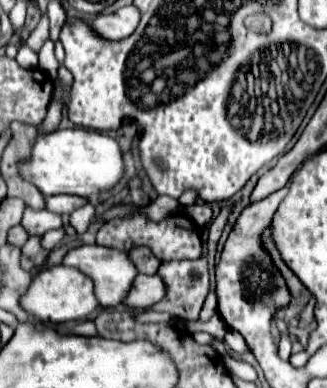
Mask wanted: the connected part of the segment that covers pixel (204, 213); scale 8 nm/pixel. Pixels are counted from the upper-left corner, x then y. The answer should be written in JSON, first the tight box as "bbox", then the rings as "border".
{"bbox":[187,201,211,225],"border":[[[203,201],[195,203],[195,205],[189,205],[187,207],[187,213],[191,215],[191,219],[197,223],[197,225],[207,225],[209,219],[211,219],[211,207]]]}

